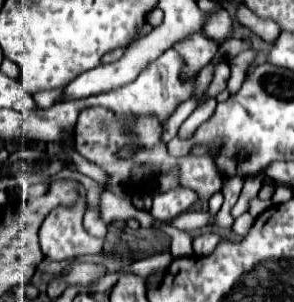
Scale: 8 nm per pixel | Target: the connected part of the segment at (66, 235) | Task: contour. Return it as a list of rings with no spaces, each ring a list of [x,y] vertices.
[[[80,197],[74,207],[58,207],[40,227],[42,253],[52,261],[76,259],[82,255],[102,253],[104,239],[90,237],[82,227],[84,199]]]

